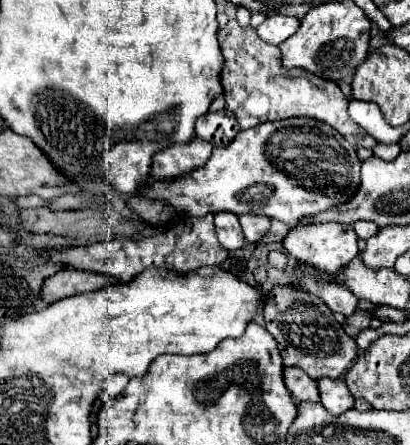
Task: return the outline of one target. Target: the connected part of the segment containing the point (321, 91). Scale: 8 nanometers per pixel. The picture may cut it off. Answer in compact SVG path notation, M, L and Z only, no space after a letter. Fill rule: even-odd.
M229 20L227 26L219 30L217 40L225 60L221 70L221 86L227 100L225 108L235 114L241 130L269 120L307 116L333 126L355 148L367 148L367 134L361 126L351 122L347 114L347 98L335 82L325 82L323 78L305 74L305 70L285 70L279 60L279 48L261 42L255 28L241 28L237 20Z

